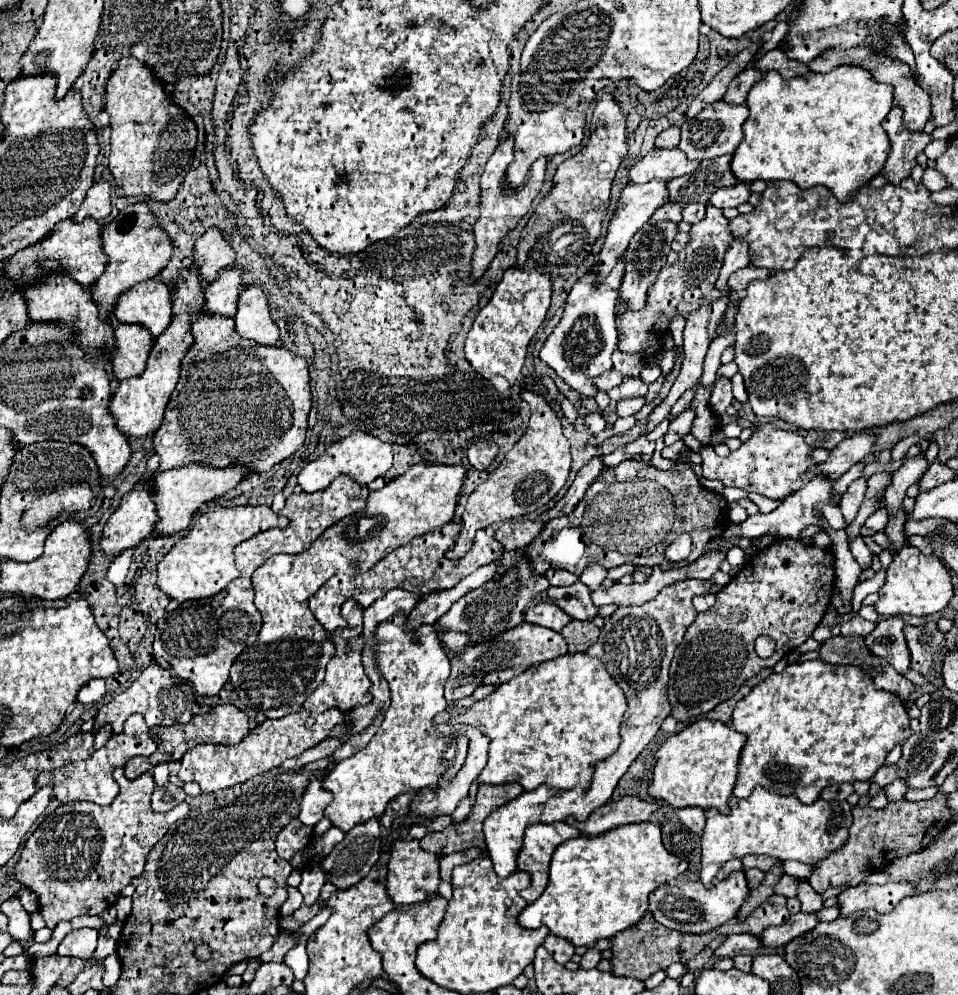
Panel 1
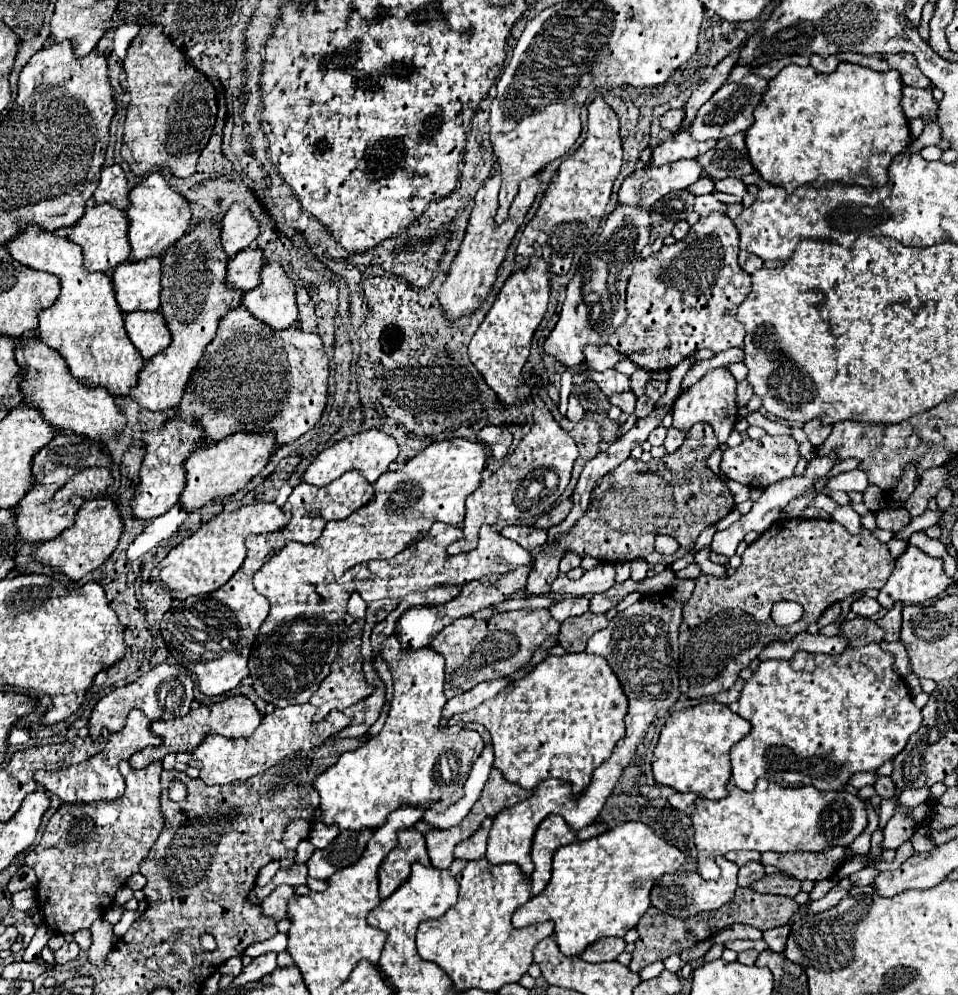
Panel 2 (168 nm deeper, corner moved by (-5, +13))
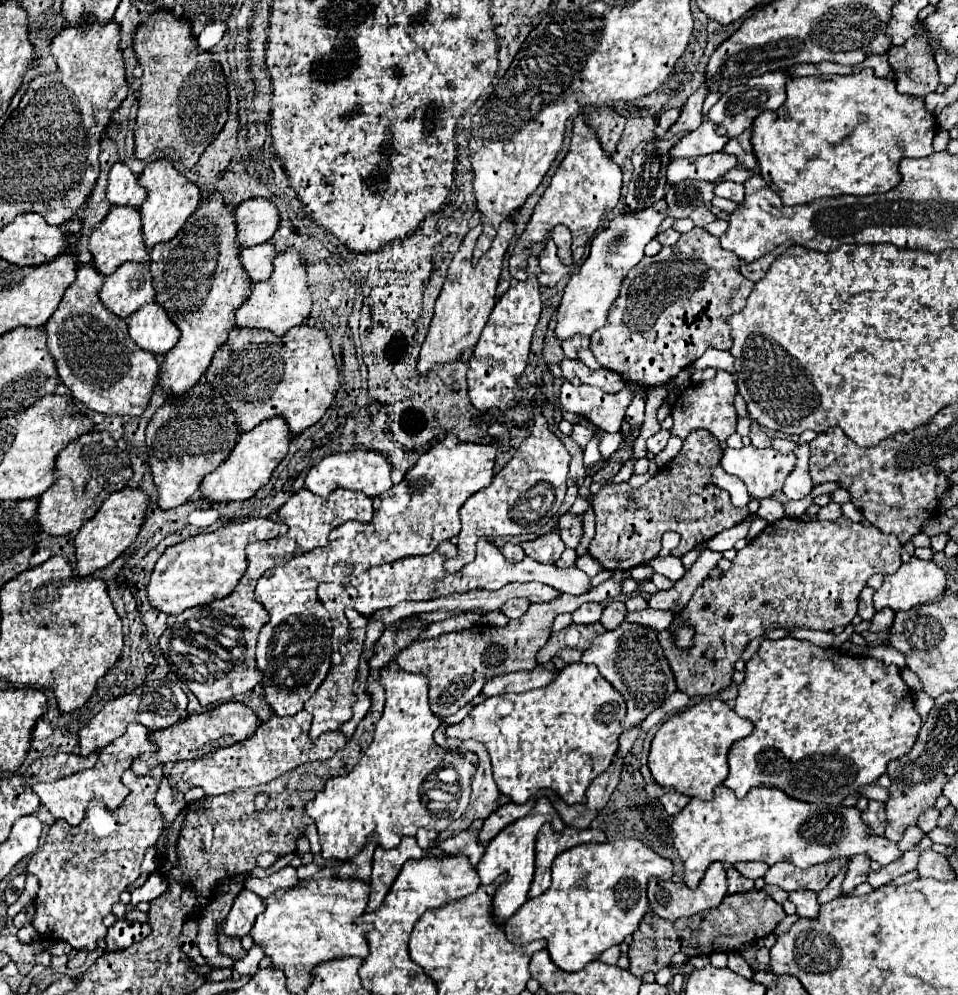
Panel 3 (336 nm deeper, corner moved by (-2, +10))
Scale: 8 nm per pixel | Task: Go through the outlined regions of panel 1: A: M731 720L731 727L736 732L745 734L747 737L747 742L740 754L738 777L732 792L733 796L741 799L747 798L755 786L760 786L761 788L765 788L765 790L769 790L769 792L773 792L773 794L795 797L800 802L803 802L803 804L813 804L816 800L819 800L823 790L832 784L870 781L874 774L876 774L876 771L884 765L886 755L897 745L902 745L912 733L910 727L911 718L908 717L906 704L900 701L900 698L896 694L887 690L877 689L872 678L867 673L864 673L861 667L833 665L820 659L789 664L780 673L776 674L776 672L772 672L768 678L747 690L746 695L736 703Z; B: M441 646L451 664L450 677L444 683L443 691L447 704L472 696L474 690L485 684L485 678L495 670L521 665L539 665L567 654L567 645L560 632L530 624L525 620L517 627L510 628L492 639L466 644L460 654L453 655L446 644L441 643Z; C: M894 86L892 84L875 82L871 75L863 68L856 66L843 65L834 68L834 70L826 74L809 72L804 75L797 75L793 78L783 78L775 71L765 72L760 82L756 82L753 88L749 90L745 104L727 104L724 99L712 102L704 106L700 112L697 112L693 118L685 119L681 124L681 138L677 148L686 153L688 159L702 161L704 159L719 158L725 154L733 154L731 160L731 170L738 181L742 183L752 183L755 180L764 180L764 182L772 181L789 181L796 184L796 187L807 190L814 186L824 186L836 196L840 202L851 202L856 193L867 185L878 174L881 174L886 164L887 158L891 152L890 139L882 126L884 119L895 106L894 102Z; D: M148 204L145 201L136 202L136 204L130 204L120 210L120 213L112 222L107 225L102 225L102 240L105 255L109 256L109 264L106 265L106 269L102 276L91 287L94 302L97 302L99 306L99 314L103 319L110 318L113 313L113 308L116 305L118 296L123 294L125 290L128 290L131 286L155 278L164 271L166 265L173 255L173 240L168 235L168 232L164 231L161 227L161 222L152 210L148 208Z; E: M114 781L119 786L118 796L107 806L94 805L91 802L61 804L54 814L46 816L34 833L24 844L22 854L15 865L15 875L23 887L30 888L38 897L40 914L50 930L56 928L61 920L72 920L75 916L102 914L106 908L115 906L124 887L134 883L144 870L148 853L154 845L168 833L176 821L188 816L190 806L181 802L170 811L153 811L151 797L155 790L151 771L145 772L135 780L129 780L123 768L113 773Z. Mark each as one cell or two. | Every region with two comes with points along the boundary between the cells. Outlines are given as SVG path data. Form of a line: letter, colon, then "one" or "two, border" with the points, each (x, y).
A: one
B: one
C: two, border (745, 102), (748, 108), (748, 115), (742, 125), (743, 137), (733, 153)
D: one
E: one

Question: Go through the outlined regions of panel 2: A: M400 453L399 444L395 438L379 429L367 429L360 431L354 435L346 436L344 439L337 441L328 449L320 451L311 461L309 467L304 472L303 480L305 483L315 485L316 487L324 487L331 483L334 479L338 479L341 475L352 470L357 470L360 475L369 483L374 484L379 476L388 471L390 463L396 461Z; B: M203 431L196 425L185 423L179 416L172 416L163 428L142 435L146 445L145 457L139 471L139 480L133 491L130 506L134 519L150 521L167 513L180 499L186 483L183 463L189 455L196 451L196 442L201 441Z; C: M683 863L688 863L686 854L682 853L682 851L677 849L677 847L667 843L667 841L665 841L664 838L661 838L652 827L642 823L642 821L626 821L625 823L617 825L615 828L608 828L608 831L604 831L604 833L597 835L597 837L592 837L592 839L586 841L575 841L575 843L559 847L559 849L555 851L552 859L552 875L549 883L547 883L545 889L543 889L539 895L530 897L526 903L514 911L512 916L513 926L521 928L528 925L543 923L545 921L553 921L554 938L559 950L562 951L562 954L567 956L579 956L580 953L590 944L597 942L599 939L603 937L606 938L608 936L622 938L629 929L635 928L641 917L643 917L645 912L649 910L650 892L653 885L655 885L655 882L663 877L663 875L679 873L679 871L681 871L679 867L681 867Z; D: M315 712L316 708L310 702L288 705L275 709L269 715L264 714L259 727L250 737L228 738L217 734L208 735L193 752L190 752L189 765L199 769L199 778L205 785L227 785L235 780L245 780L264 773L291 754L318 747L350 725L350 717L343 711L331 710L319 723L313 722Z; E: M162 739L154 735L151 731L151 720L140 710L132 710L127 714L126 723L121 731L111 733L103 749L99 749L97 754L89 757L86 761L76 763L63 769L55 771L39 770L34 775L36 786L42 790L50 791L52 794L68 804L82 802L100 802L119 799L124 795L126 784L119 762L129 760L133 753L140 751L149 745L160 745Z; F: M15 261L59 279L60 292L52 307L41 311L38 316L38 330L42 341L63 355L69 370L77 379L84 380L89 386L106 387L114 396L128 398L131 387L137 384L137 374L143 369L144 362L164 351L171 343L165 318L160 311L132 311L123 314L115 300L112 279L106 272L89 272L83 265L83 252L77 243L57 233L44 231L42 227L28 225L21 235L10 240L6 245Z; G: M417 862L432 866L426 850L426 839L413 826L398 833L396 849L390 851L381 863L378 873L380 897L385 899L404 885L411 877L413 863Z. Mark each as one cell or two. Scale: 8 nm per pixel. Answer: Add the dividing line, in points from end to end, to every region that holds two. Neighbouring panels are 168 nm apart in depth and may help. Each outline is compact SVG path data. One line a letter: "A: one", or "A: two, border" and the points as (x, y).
A: one
B: one
C: one
D: one
E: one
F: two, border (124, 314), (123, 325), (126, 335), (144, 361)
G: one

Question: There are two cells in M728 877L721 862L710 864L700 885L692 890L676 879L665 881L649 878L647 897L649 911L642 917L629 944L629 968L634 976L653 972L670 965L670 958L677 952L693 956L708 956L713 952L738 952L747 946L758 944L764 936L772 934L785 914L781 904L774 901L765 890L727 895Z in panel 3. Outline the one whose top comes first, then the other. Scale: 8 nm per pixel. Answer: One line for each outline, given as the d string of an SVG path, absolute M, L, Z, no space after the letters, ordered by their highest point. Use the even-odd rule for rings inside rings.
M721 862L710 864L696 890L688 888L684 881L677 882L676 879L665 881L652 877L647 884L649 909L663 920L676 921L679 918L694 917L694 914L718 907L726 897L727 889L728 877L726 877L725 865Z
M750 889L748 892L739 894L726 895L722 900L722 903L718 907L711 910L706 910L699 914L694 914L694 917L679 918L676 921L663 920L658 915L647 911L647 914L642 917L642 921L637 930L632 933L632 943L629 944L630 950L628 950L629 956L629 968L627 970L634 974L634 976L642 977L643 974L653 972L655 975L661 968L668 967L670 965L670 958L677 952L683 952L684 954L693 956L708 956L713 952L738 952L744 950L747 946L758 944L764 936L772 934L785 914L781 904L774 901L765 890Z

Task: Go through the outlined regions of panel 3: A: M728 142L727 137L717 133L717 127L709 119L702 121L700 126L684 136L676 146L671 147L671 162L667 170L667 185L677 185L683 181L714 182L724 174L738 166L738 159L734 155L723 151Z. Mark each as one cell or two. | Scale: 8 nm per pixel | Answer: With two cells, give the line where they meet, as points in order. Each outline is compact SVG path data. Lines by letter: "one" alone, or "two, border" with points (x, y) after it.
A: two, border (722, 151), (696, 156), (671, 159)

